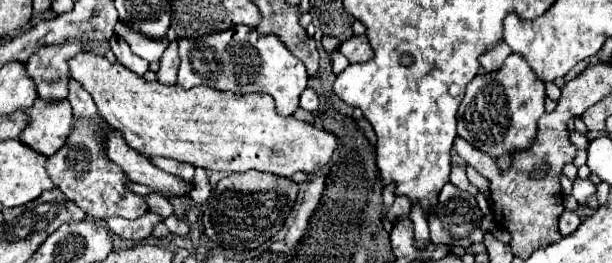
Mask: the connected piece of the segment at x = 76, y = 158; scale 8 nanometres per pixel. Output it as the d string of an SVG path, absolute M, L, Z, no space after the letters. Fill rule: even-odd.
M70 80L70 104L72 104L72 132L66 138L66 144L46 160L46 172L52 178L54 186L68 196L68 200L76 202L88 216L120 216L134 220L148 212L148 204L144 198L132 198L132 190L126 186L130 178L126 172L116 166L106 156L106 136L110 132L110 126L100 118L94 100L88 96L88 92L76 84L76 80Z

